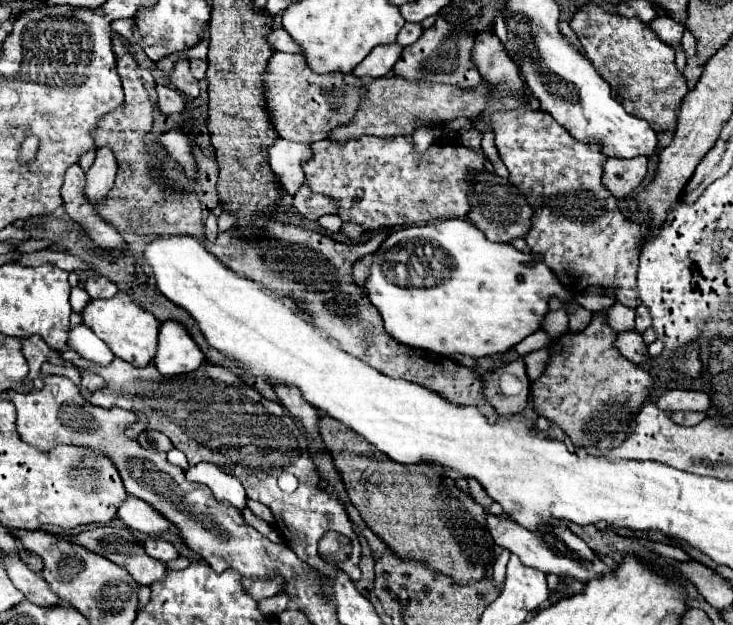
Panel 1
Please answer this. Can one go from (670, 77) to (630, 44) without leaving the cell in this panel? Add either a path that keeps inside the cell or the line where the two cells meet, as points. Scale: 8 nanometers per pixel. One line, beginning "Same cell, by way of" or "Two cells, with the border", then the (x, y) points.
Same cell, by way of (632, 54)

